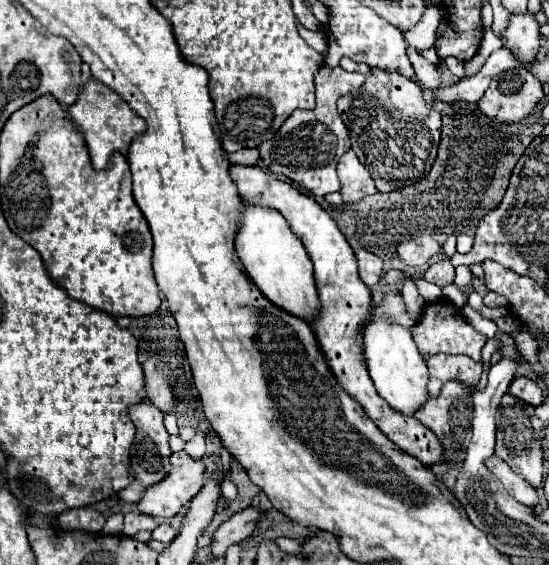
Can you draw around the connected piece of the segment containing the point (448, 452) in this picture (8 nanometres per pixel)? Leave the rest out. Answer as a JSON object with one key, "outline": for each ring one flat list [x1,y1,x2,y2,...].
{"outline":[[450,380,444,384,442,394,438,398,428,398,428,402,424,404,424,408,420,408,416,412,416,418,430,428,436,438,442,442,444,448,444,464,456,464,460,468,460,464,464,464,464,456,472,438,472,390,464,388,458,380]]}

